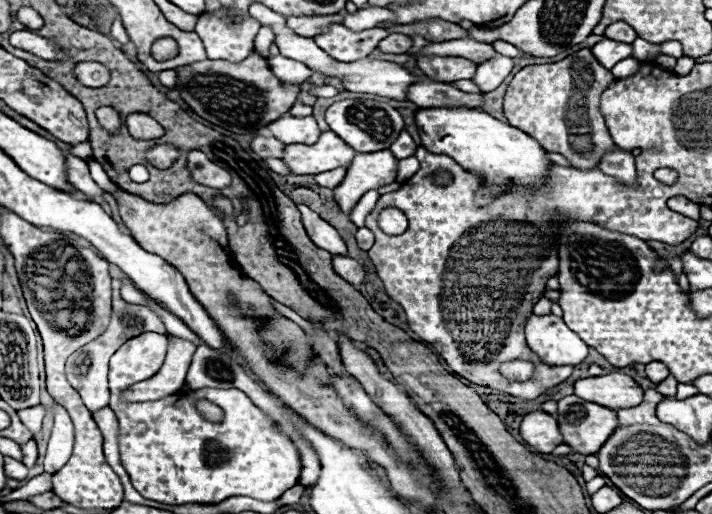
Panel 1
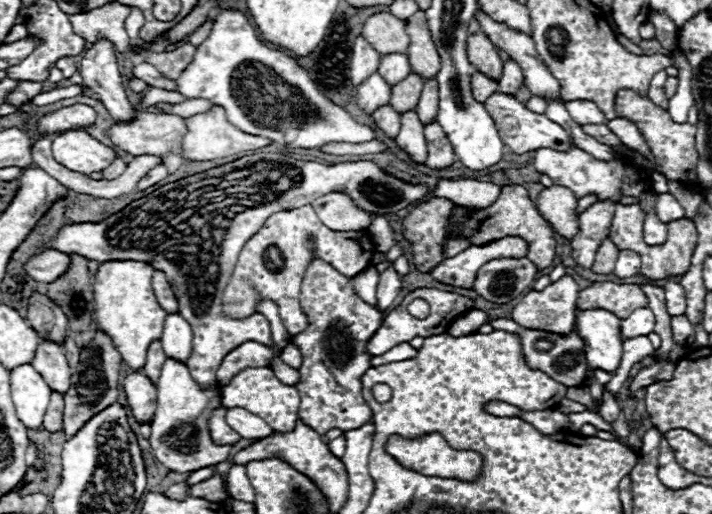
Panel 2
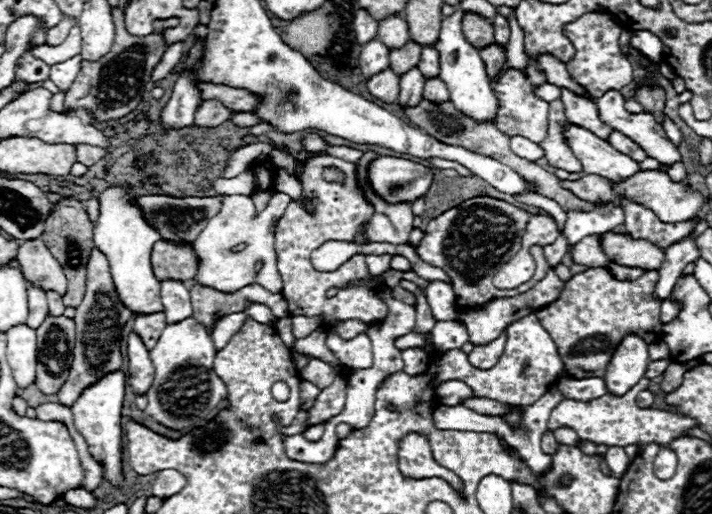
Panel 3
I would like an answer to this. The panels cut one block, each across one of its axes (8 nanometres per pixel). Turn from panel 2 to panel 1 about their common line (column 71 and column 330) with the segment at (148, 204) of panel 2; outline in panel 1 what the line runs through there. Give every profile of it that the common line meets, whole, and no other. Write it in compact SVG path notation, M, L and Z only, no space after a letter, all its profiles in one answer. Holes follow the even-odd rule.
M300 204L298 210L302 214L302 224L304 224L310 240L316 246L320 246L320 248L324 248L326 252L332 252L332 254L340 254L340 256L346 254L346 244L340 238L340 234L336 232L336 228L332 228L326 220L320 220L320 216L316 216L316 212L312 212L304 204Z

